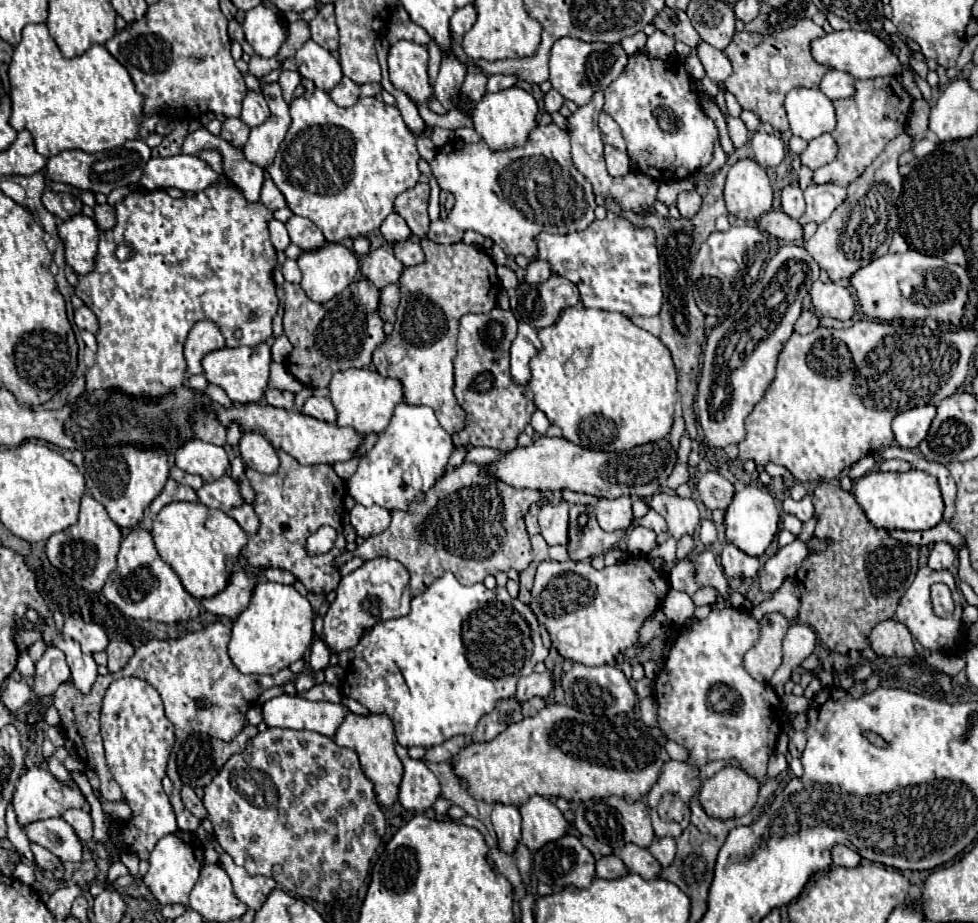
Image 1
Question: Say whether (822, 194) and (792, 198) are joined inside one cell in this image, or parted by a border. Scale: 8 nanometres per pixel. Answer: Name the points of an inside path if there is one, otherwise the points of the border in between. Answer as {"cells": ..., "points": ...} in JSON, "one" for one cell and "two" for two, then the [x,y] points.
{"cells":"two","points":[[797,220],[805,212],[806,207],[802,190]]}

